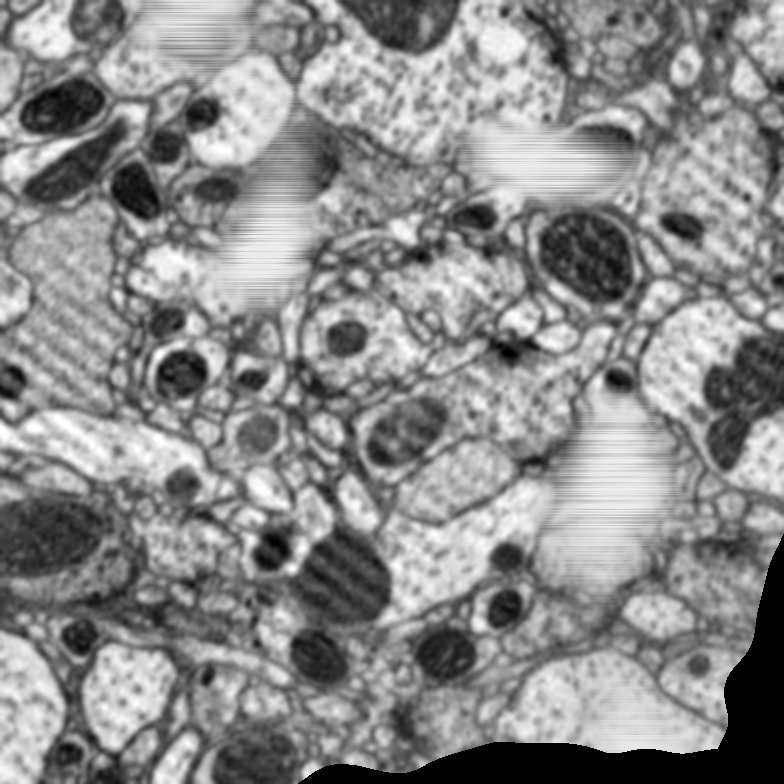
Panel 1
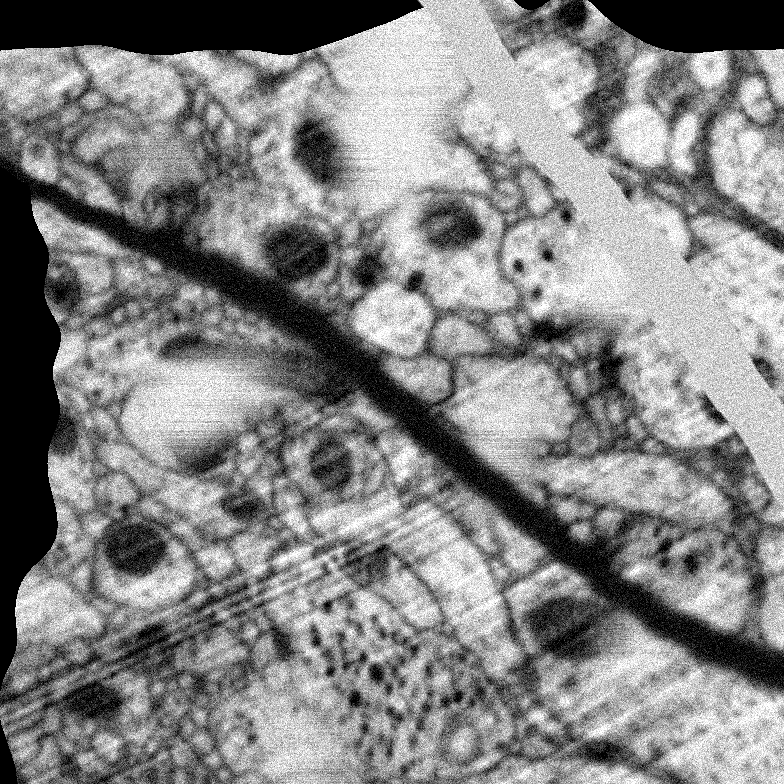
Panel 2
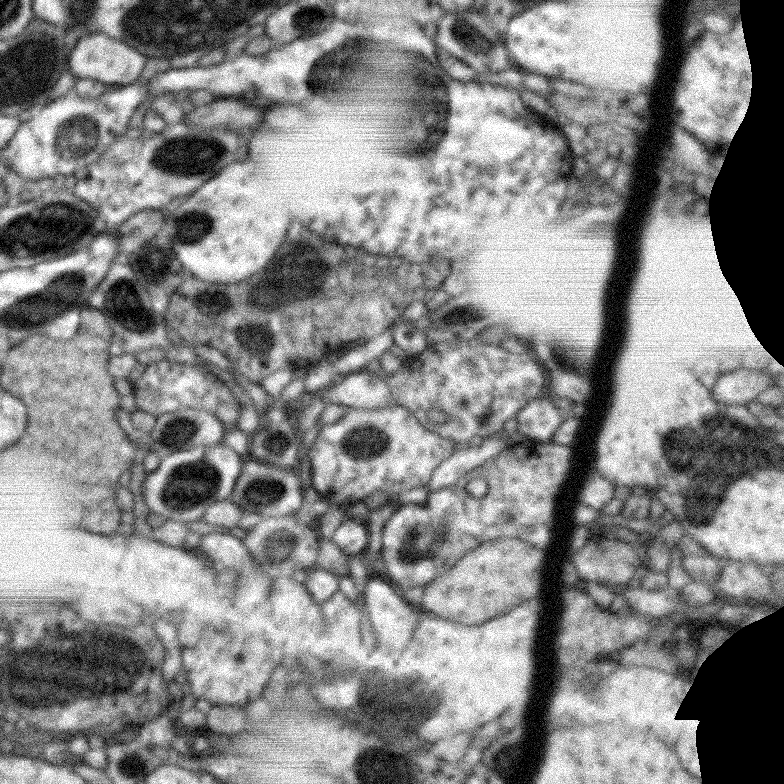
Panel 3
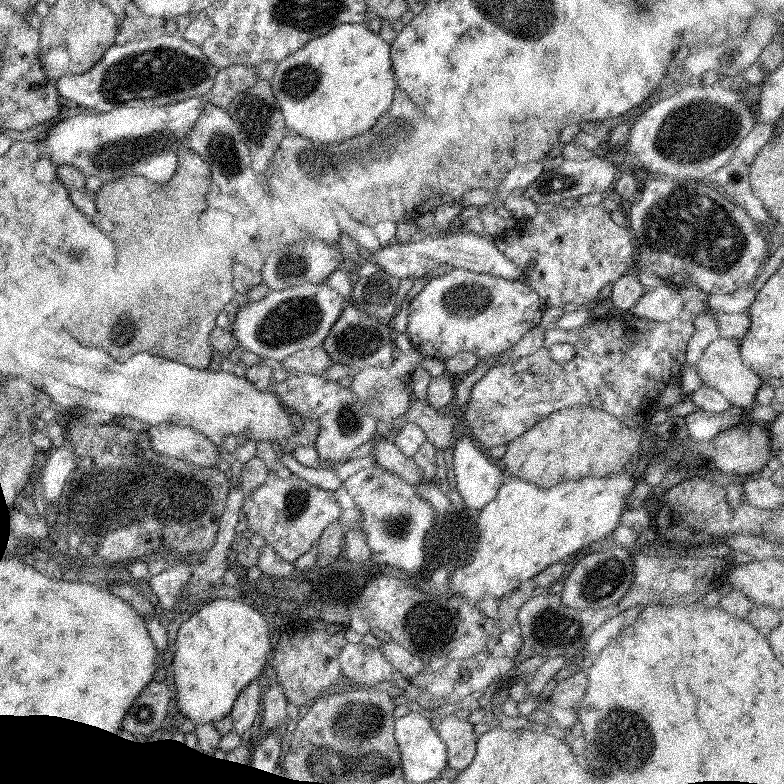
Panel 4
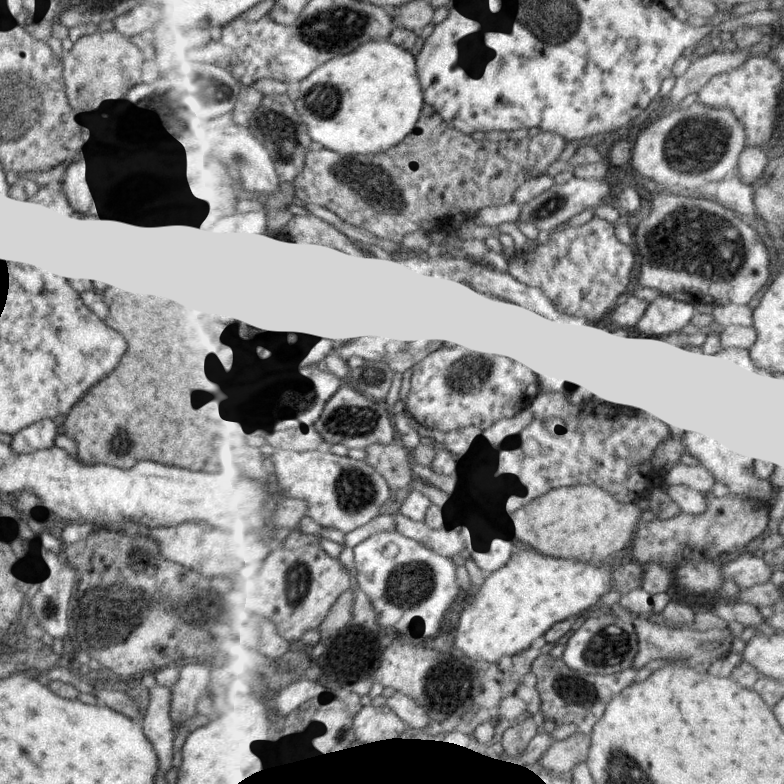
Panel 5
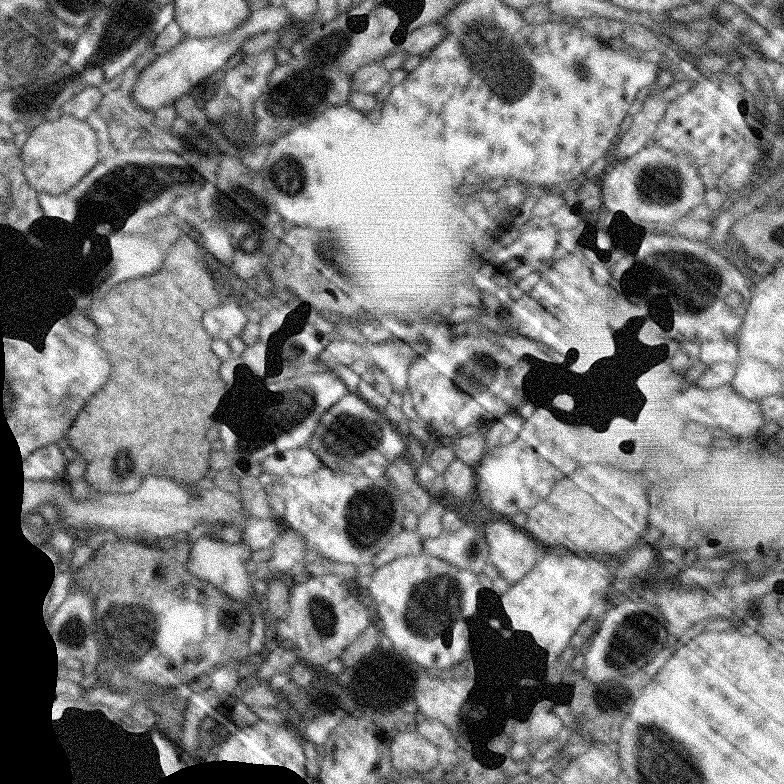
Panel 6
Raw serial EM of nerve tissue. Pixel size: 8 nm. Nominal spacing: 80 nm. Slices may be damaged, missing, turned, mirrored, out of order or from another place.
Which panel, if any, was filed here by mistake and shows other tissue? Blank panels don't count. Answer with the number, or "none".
2

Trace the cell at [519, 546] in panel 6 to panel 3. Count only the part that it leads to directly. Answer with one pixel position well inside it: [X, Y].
[396, 622]

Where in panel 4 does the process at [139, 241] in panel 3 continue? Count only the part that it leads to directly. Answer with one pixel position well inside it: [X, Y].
[228, 84]

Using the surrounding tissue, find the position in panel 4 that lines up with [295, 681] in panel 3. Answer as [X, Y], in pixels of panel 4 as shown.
[349, 528]

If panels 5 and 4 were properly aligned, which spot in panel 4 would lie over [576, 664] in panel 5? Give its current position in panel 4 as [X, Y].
[567, 604]

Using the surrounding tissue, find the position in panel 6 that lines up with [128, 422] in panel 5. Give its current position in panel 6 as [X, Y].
[130, 441]

